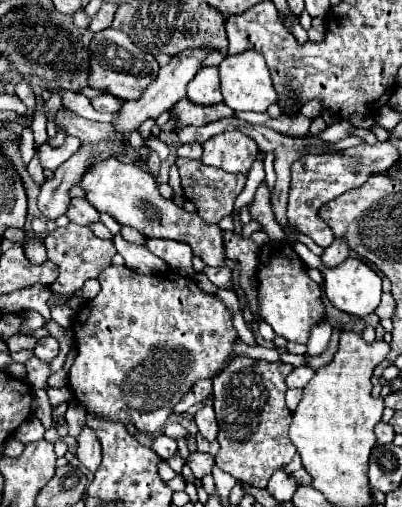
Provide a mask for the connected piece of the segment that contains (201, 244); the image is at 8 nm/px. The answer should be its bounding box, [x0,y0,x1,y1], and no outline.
[79,159,225,267]

